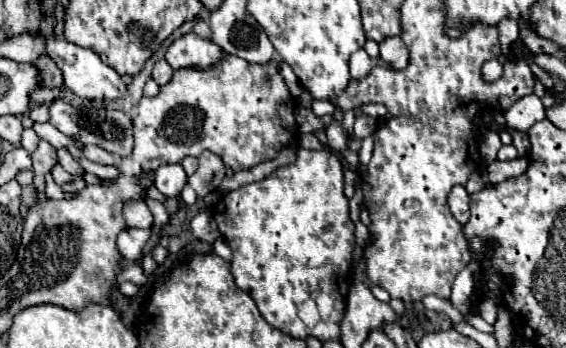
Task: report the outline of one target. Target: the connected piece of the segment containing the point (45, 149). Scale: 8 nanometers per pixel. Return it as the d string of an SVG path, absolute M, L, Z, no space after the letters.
M41 141L37 151L33 153L33 189L35 193L43 193L45 191L45 173L51 171L51 167L57 163L57 151L51 143Z

